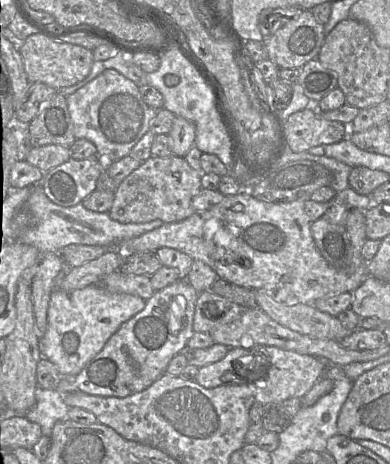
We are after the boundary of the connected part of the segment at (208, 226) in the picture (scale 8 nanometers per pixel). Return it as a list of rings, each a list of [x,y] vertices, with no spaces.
[[[242,189],[235,195],[225,196],[223,201],[210,209],[195,211],[180,222],[165,223],[138,237],[123,240],[113,248],[71,244],[59,253],[71,269],[95,260],[110,249],[119,252],[124,261],[126,255],[172,248],[193,260],[203,261],[216,272],[218,278],[244,288],[264,289],[287,305],[302,303],[314,306],[314,302],[324,296],[352,293],[370,276],[368,262],[362,256],[362,247],[368,238],[365,210],[350,209],[345,228],[352,245],[351,264],[345,269],[335,269],[316,247],[304,202],[264,202]]]

